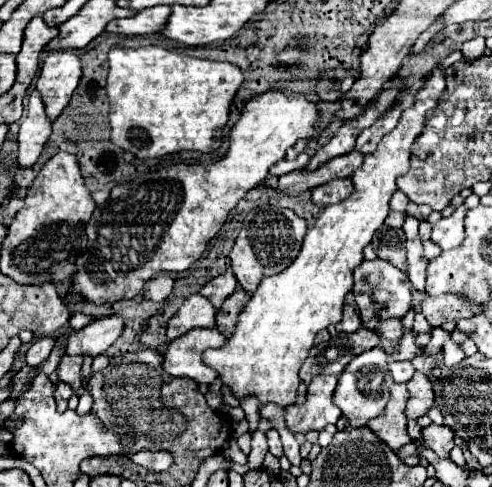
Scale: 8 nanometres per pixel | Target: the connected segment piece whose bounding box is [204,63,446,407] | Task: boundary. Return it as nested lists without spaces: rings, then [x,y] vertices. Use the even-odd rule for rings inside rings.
[[[438,63],[432,73],[422,79],[414,105],[402,113],[396,129],[384,135],[376,151],[366,155],[360,169],[354,171],[354,193],[334,207],[324,207],[314,227],[308,229],[292,265],[260,281],[250,303],[240,313],[238,327],[228,343],[204,353],[204,363],[218,371],[224,385],[228,385],[238,399],[254,393],[262,405],[274,401],[288,407],[294,403],[300,385],[298,369],[308,357],[316,333],[342,321],[344,297],[352,289],[352,271],[364,261],[364,247],[370,245],[372,235],[386,221],[390,213],[388,201],[398,189],[396,177],[408,173],[410,147],[424,129],[426,113],[438,107],[444,91],[446,77]]]

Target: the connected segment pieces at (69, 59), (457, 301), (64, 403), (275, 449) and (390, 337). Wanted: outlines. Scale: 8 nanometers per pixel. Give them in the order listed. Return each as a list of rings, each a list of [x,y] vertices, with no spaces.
[[[72,49],[52,51],[40,69],[38,91],[42,93],[46,113],[54,121],[70,103],[74,89],[82,79],[82,65],[78,53]]]
[[[438,295],[426,297],[420,303],[420,311],[432,327],[440,327],[444,321],[458,321],[462,317],[474,317],[470,301],[460,295]]]
[[[58,383],[58,385],[56,385],[54,399],[56,399],[56,405],[58,405],[58,411],[60,411],[60,413],[64,413],[64,411],[68,409],[68,399],[70,399],[70,395],[72,395],[70,385],[66,385],[66,383]]]
[[[270,429],[270,431],[266,431],[266,437],[268,437],[270,453],[272,453],[274,457],[280,457],[280,455],[282,455],[282,443],[280,443],[280,437],[278,437],[276,429]]]
[[[386,319],[380,325],[380,329],[376,329],[376,333],[378,333],[380,341],[394,343],[394,341],[398,341],[402,337],[402,323],[398,319]]]

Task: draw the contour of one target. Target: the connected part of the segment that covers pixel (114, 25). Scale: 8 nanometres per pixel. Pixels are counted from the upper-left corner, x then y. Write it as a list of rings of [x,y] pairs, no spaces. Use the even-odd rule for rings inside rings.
[[[156,5],[150,9],[144,9],[136,13],[130,19],[114,19],[106,25],[106,31],[110,33],[122,33],[122,35],[148,35],[148,33],[158,33],[168,17],[172,13],[172,7],[168,5]]]

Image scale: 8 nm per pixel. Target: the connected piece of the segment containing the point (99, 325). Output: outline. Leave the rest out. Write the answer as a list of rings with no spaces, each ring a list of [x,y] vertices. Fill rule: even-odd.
[[[120,315],[96,319],[90,325],[86,325],[84,329],[68,333],[66,355],[98,357],[108,347],[114,345],[114,341],[122,335],[122,331],[124,331],[124,317],[120,317]]]

